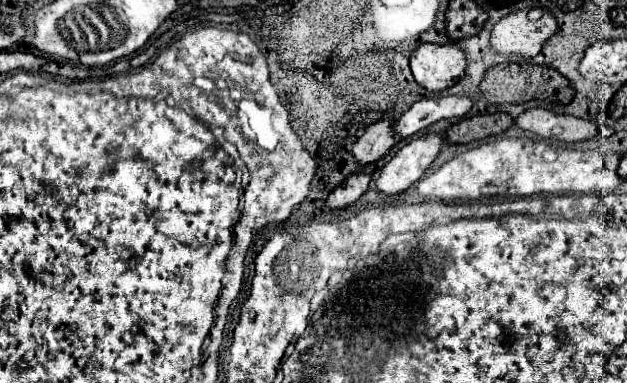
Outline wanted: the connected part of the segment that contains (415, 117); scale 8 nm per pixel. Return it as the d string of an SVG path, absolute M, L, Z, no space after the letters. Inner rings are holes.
M447 96L447 98L423 98L415 102L407 112L403 112L397 120L391 122L395 134L405 140L419 130L425 130L433 122L443 118L461 118L473 106L471 98L465 96Z

